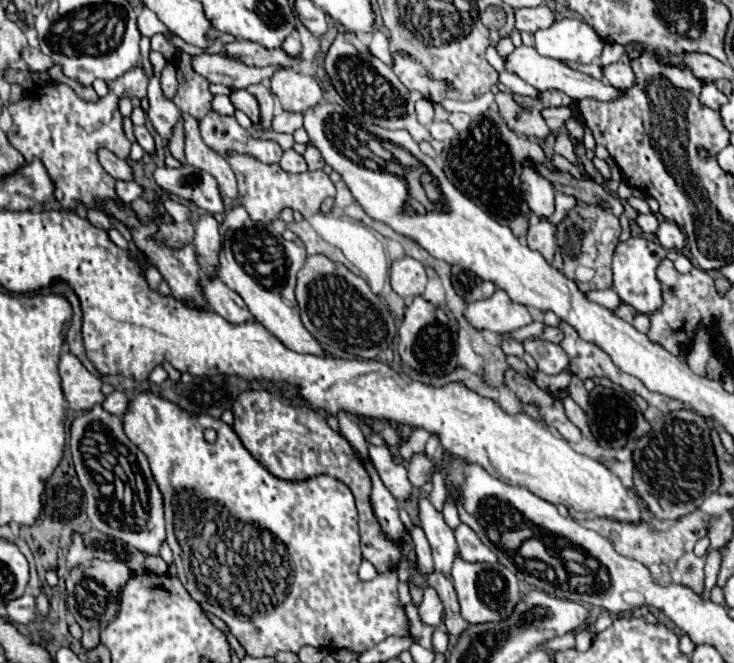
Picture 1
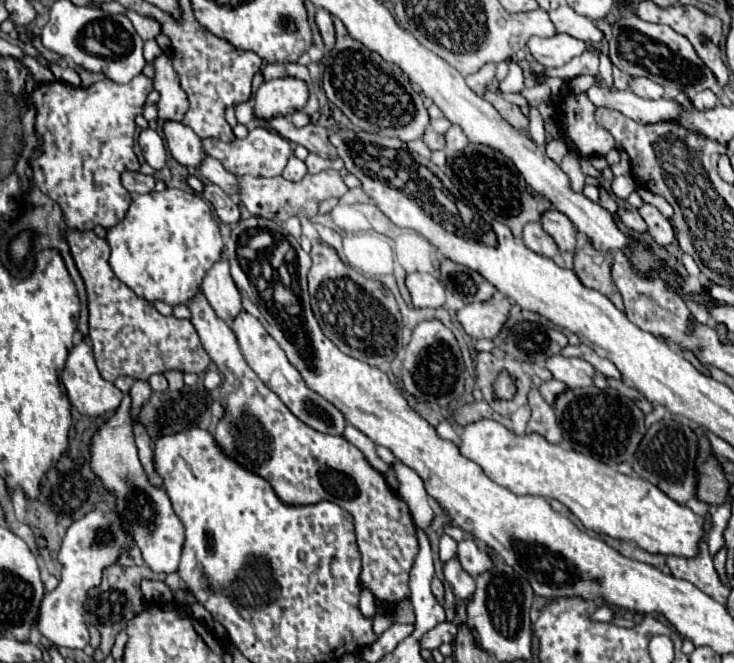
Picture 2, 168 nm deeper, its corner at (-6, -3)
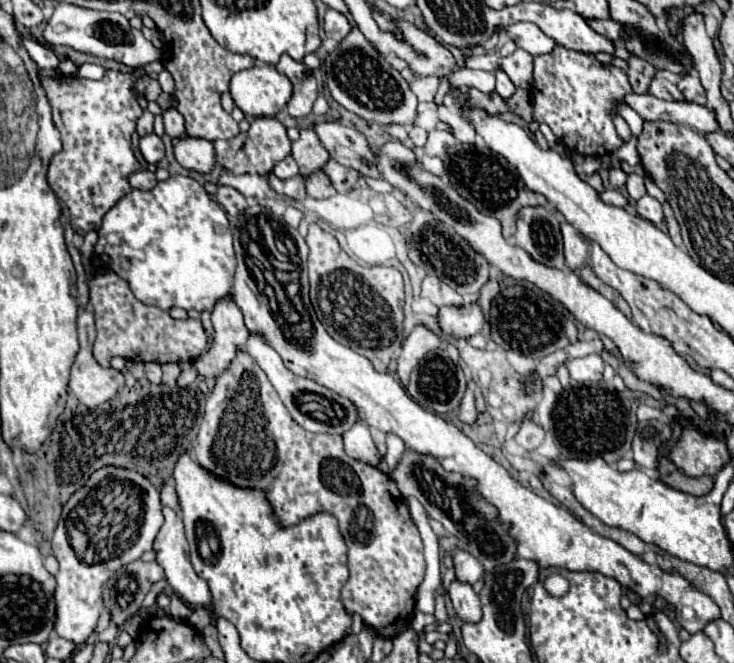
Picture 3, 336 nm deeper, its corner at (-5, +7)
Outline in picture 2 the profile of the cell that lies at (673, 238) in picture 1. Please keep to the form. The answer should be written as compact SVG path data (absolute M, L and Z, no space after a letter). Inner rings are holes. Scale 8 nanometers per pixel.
M645 203L645 205L639 209L639 213L641 213L643 221L647 223L649 235L651 235L659 245L667 247L667 245L671 245L671 243L675 241L675 231L673 231L671 221L665 219L665 217L657 211L657 207Z

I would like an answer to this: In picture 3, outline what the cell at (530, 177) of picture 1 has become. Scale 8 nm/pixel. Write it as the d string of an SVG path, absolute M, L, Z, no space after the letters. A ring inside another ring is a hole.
M566 221L560 223L560 229L562 229L562 237L564 237L566 265L570 269L582 267L586 263L586 259L588 259L588 239L582 237L582 233L578 233L578 229L574 229Z

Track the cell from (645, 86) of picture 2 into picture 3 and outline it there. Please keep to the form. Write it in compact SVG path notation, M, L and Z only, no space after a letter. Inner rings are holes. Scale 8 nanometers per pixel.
M656 75L652 81L650 81L650 89L648 93L654 93L654 97L660 97L660 99L682 99L682 93L678 91L678 87L674 83L670 83L668 79L664 79L662 75Z

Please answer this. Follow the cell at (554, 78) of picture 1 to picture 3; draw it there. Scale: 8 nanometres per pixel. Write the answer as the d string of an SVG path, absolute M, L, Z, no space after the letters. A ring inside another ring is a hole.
M628 93L624 101L644 119L644 121L668 121L676 125L688 125L700 133L718 131L718 121L714 109L698 105L694 101L664 101L650 93Z

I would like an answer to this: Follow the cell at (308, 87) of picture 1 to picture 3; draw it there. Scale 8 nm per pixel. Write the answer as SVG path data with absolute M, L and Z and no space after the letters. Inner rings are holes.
M274 65L250 67L232 77L230 93L248 117L274 117L292 97L292 83Z

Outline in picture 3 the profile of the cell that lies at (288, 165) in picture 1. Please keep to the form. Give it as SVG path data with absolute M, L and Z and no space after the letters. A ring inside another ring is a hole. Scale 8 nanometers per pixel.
M290 155L290 157L286 157L286 159L282 159L274 169L272 169L272 173L274 175L278 175L280 179L288 179L288 177L294 177L294 175L298 175L298 165L296 165L296 161L294 161L294 157Z

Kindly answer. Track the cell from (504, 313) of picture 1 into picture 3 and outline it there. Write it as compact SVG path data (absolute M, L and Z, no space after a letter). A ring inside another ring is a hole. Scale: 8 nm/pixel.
M472 301L462 307L454 307L454 305L440 307L438 319L440 319L442 331L446 335L454 335L454 337L476 335L482 331L482 325L486 321L478 301Z

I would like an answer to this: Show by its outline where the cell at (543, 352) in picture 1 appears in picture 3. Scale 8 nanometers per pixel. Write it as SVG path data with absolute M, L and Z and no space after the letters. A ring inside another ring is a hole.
M588 355L580 359L568 359L566 369L574 381L600 381L604 371L604 361L600 355Z

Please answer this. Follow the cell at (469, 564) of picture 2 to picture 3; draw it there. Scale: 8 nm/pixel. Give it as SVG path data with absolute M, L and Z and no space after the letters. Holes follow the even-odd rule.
M456 551L454 553L454 569L456 569L456 577L462 581L468 581L470 585L474 581L482 579L482 575L484 575L482 563L468 551Z

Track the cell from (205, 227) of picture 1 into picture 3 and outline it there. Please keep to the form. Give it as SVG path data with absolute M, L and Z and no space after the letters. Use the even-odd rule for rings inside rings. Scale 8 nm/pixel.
M234 293L220 297L212 311L214 323L214 341L208 353L196 359L198 373L204 377L218 377L228 363L236 357L238 349L244 349L248 339L248 329L244 325L244 317L240 307L234 301Z

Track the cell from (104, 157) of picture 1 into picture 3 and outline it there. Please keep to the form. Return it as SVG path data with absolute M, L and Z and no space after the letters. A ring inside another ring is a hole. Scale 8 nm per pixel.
M146 169L136 171L136 173L130 175L130 185L134 189L152 189L156 183L158 183L156 175L152 171L146 171Z

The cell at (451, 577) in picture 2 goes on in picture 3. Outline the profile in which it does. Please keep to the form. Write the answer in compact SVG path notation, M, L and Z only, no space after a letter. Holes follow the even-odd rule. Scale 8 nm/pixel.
M454 579L448 587L448 595L452 599L456 615L462 621L478 621L482 617L478 595L472 591L472 587L466 581Z

